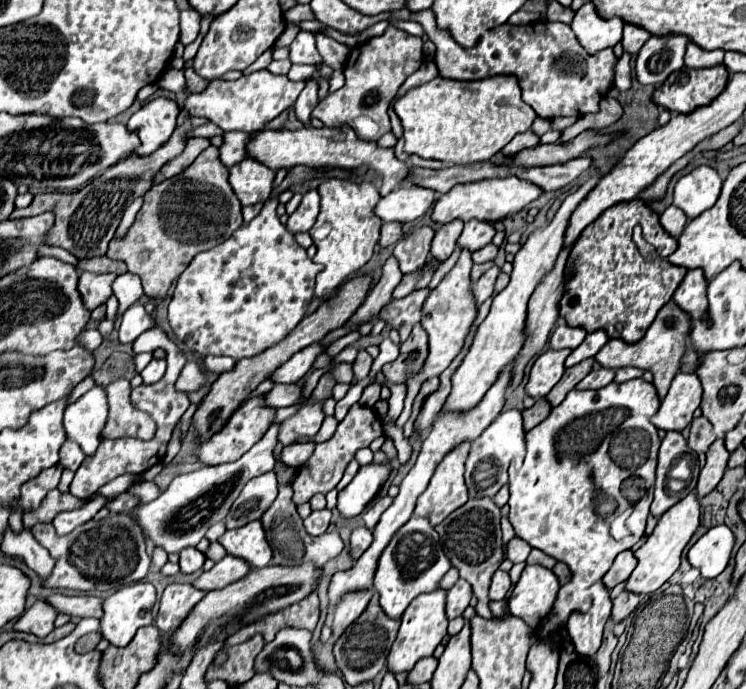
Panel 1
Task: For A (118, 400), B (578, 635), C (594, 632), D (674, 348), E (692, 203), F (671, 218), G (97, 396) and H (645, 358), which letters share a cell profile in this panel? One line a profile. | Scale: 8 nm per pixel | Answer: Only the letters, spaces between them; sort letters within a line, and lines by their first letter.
A
B C
D H
E
F
G

